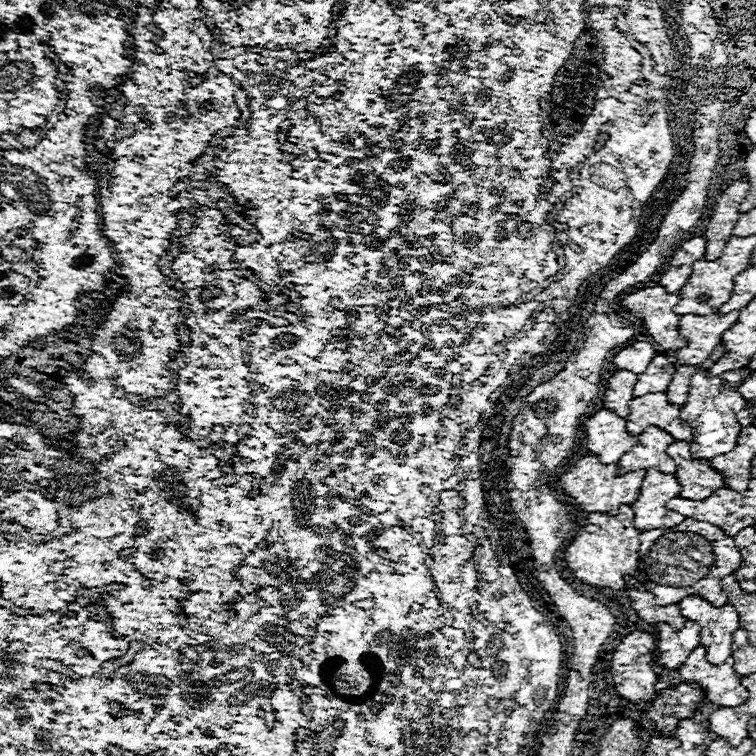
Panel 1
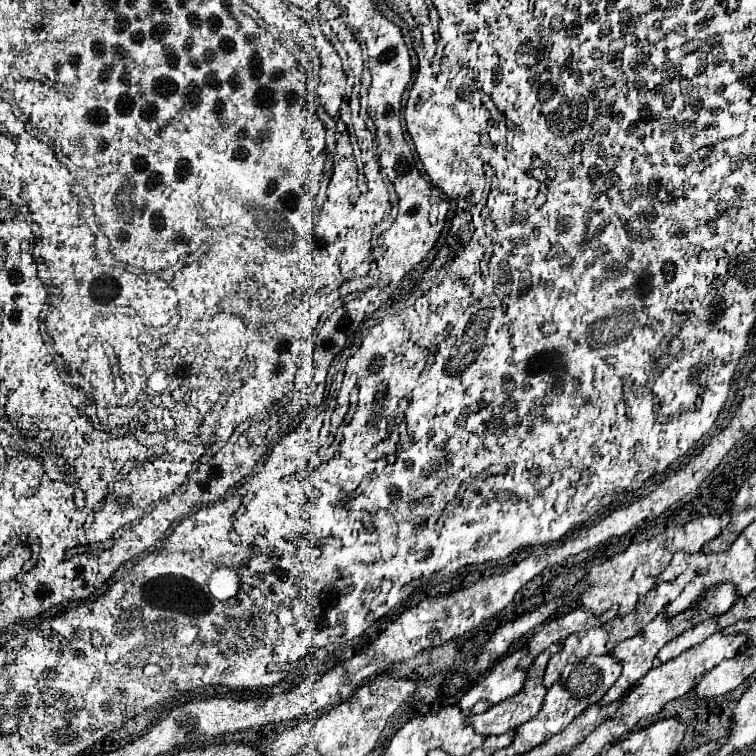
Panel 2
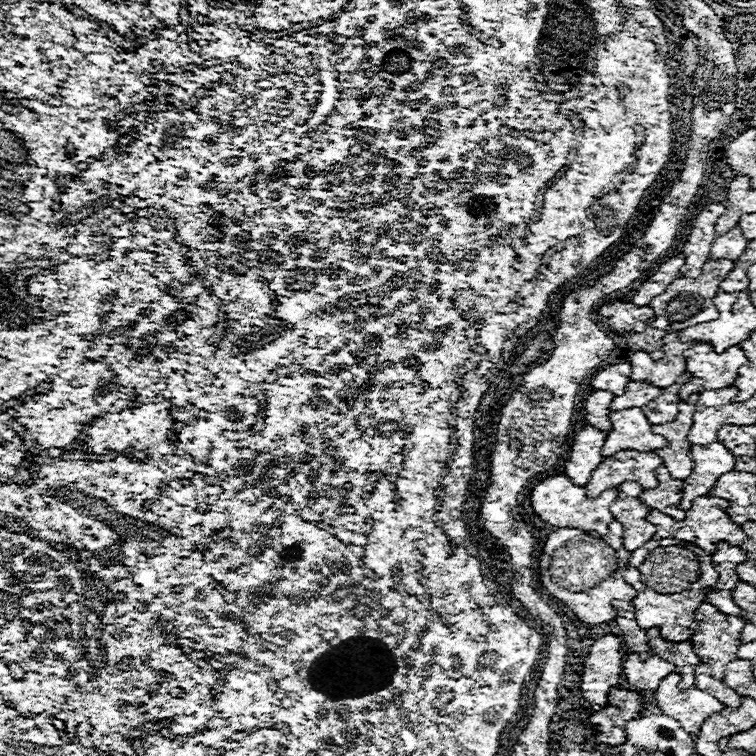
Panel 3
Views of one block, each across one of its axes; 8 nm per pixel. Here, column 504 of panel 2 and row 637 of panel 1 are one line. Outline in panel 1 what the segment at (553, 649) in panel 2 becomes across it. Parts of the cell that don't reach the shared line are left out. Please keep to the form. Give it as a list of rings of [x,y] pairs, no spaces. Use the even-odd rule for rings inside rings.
[[[686,596],[678,602],[680,614],[700,624],[700,646],[706,648],[706,660],[720,664],[732,654],[732,634],[738,628],[738,614],[732,604],[714,608],[700,596]]]

